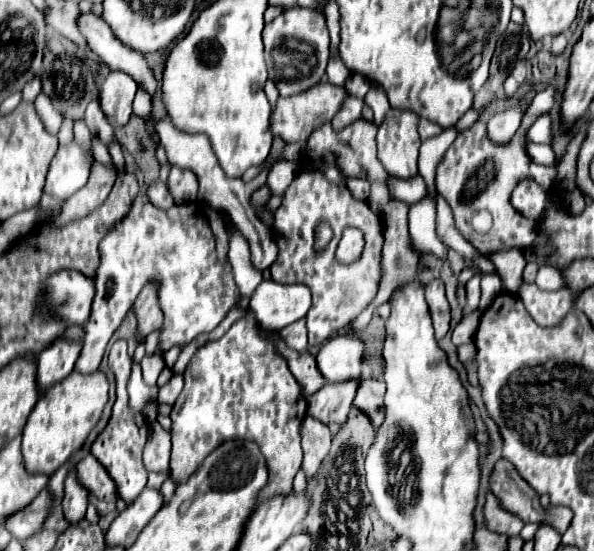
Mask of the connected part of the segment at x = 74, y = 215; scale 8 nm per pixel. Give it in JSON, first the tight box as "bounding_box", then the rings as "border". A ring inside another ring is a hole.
{"bounding_box":[56,163,118,223],"border":[[[94,163],[86,187],[82,187],[82,191],[64,201],[62,213],[56,219],[56,223],[68,223],[72,219],[80,219],[90,211],[94,211],[96,207],[100,207],[106,201],[116,177],[118,177],[116,167]]]}

